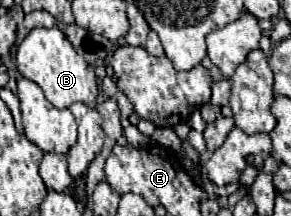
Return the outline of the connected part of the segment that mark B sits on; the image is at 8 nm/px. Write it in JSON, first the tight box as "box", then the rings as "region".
{"box":[16,27,98,109],"region":[[[58,27],[32,29],[30,35],[18,45],[16,67],[22,73],[22,77],[34,81],[44,91],[46,99],[58,109],[68,109],[72,103],[94,105],[98,97],[98,85],[96,85],[94,71],[74,51],[74,47],[68,43],[68,39]]]}

